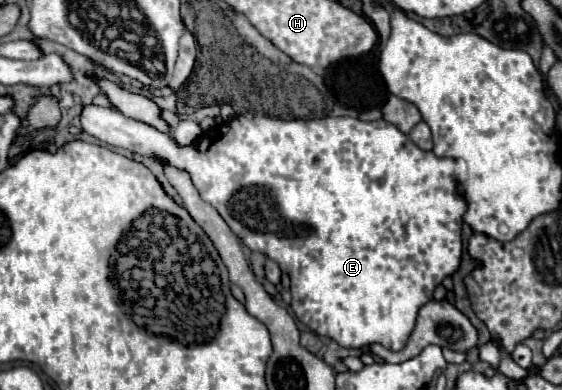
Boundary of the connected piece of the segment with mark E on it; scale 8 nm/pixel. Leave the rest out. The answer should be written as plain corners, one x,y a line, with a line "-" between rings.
88,104
88,106
84,106
82,108
82,114
80,114
80,126
82,126
82,130
86,132
86,134
90,134
90,136
94,136
94,138
98,138
98,140
102,140
102,142
108,142
110,146
120,146
120,148
128,148
128,150
132,150
132,152
138,152
138,154
142,154
142,156
150,156
150,158
154,158
154,160
158,160
158,156
160,158
164,158
168,164
172,164
172,166
176,166
176,168
184,168
186,172
190,172
190,176
192,176
192,182
194,182
194,186
198,188
198,192
200,192
200,196
204,198
204,200
208,200
218,212
220,212
220,216
226,220
226,224
232,228
232,232
244,242
244,246
248,246
252,252
262,252
264,256
268,256
270,260
274,260
278,266
280,266
280,270
284,272
284,274
288,274
290,276
290,290
292,290
292,310
294,310
294,314
296,314
296,318
302,322
302,324
306,324
312,332
316,332
316,334
320,334
320,336
326,336
326,338
332,338
332,340
336,340
340,346
344,346
344,348
368,348
370,344
382,344
384,348
388,348
388,350
394,350
394,352
398,352
398,350
402,350
404,346
406,346
406,340
410,338
410,332
414,330
414,322
416,322
416,314
418,314
418,310
426,304
426,302
430,302
432,300
432,294
434,294
434,290
442,284
442,280
444,278
448,278
448,276
452,276
456,270
458,270
458,266
460,266
460,258
462,258
462,236
460,236
460,232
462,232
462,216
464,216
464,212
466,212
466,208
468,208
468,202
466,202
466,198
464,198
464,194
460,194
458,192
458,186
460,184
464,184
466,180
468,180
468,176
466,176
466,162
460,158
440,158
440,156
436,156
434,152
426,152
426,150
420,150
406,134
402,134
394,124
390,124
390,122
386,122
386,120
376,120
376,122
360,122
360,120
356,120
356,118
350,118
350,116
324,116
324,118
312,118
312,120
300,120
300,118
296,118
296,120
280,120
280,118
270,118
270,116
254,116
254,118
246,118
246,116
236,116
236,118
232,118
230,122
224,122
224,124
220,124
220,126
216,126
216,128
212,128
208,134
204,132
204,136
202,136
202,140
198,138
194,144
190,144
190,146
176,146
174,144
174,140
172,140
172,136
170,134
162,134
162,132
158,132
156,128
152,128
152,126
148,126
148,124
142,124
142,122
136,122
136,120
130,120
130,118
126,118
122,112
118,112
118,110
112,110
112,108
100,108
100,106
94,106
94,104

